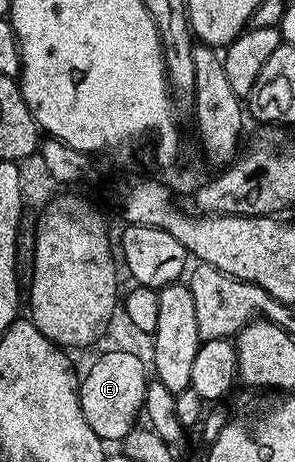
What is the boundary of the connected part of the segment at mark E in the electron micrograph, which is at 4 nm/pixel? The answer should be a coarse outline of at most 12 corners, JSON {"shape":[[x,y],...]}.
{"shape":[[105,352],[79,380],[101,441],[132,433],[150,377],[133,352]]}

